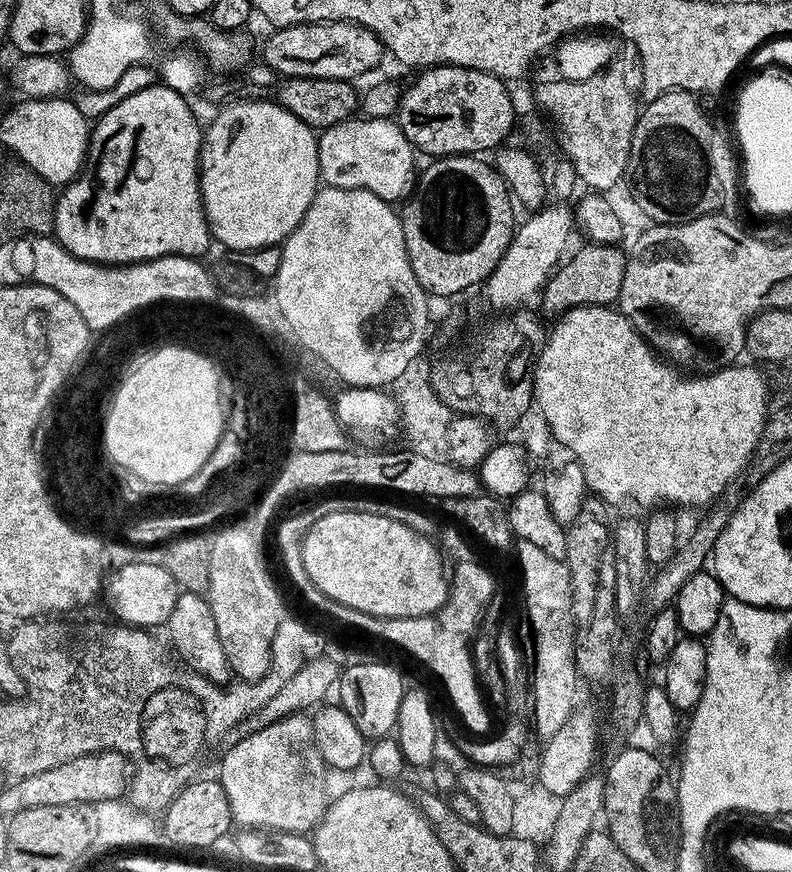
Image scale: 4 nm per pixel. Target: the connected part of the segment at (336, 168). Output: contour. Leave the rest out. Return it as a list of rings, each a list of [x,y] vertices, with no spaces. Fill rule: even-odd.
[[[392,118],[343,120],[317,135],[316,150],[321,181],[329,188],[370,190],[370,194],[378,194],[378,198],[396,202],[404,191],[403,196],[409,191],[414,180],[413,146]]]

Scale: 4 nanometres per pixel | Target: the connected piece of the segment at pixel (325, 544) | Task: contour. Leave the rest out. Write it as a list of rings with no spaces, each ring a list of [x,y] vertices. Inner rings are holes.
[[[339,510],[317,515],[316,521],[303,535],[301,554],[305,573],[323,595],[366,614],[394,619],[431,616],[448,601],[450,580],[446,574],[444,577],[446,560],[440,548],[410,526],[394,522],[394,518]]]

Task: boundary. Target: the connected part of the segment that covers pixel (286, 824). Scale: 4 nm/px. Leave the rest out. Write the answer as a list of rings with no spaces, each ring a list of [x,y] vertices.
[[[300,714],[285,716],[283,720],[276,721],[272,725],[266,726],[256,733],[250,733],[249,736],[241,736],[236,740],[237,744],[225,754],[220,760],[220,773],[218,779],[220,786],[224,791],[225,798],[228,800],[229,810],[233,821],[237,825],[241,824],[241,829],[257,829],[267,830],[272,833],[276,832],[294,832],[307,833],[309,830],[316,827],[316,823],[324,814],[326,807],[326,799],[324,800],[324,772],[326,773],[325,765],[322,763],[320,753],[316,751],[313,741],[310,739],[310,724],[307,719],[303,720],[304,716]]]

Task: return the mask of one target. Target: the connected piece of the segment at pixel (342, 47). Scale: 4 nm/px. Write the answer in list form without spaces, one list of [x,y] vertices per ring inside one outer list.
[[[348,21],[320,24],[299,24],[273,31],[262,52],[273,73],[281,77],[334,78],[354,82],[374,69],[384,47],[368,28]]]

